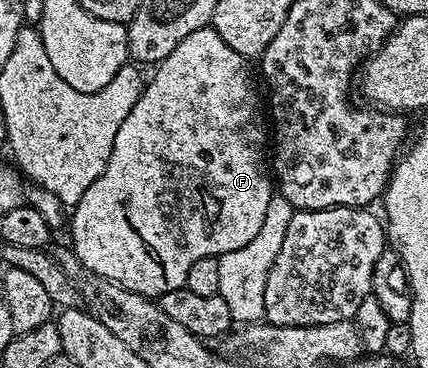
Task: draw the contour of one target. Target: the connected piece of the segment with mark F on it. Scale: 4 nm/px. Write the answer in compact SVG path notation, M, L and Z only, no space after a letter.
M212 28L192 32L192 36L184 36L180 44L176 44L173 52L157 63L154 79L147 81L136 104L128 112L127 118L120 124L116 132L115 144L112 148L106 170L92 184L78 204L73 207L74 219L70 222L70 238L76 256L84 268L91 269L98 276L130 289L145 298L157 299L164 292L181 290L188 280L188 268L196 264L196 260L213 258L227 254L236 248L244 248L256 232L260 232L260 224L264 224L264 216L268 212L268 204L275 197L276 190L272 185L272 170L268 158L262 153L268 150L268 118L264 106L258 103L258 94L254 91L254 82L250 79L251 63L240 52L228 48L224 40Z

